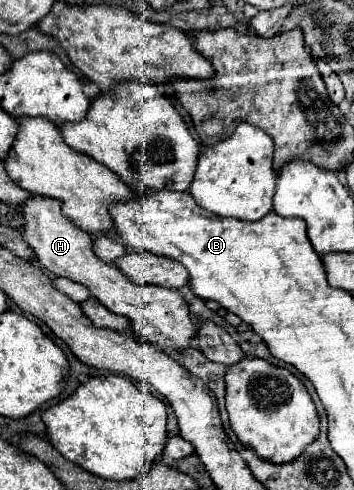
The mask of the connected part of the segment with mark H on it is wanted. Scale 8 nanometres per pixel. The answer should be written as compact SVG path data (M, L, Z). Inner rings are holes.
M32 196L24 210L22 210L24 218L26 218L26 232L24 232L24 240L34 248L40 264L50 270L54 276L64 276L64 278L70 278L78 284L84 284L90 294L94 298L98 298L110 312L116 312L120 316L126 316L130 320L130 324L134 326L136 334L148 344L156 344L160 346L162 350L186 350L186 348L192 348L192 340L196 336L196 324L192 322L190 318L190 310L188 310L188 302L184 300L184 296L178 292L178 290L166 290L162 286L138 286L138 284L132 284L118 268L114 268L114 264L106 264L104 260L100 260L94 252L92 252L92 238L88 232L84 232L82 228L78 228L76 224L72 224L70 218L66 218L62 214L62 206L58 200L54 198L44 198L44 196Z

